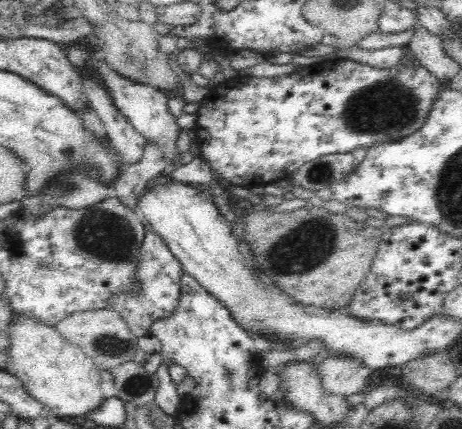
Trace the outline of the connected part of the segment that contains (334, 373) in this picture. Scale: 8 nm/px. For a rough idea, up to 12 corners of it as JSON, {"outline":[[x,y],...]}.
{"outline":[[326,357],[315,370],[325,392],[345,397],[368,389],[363,362]]}

